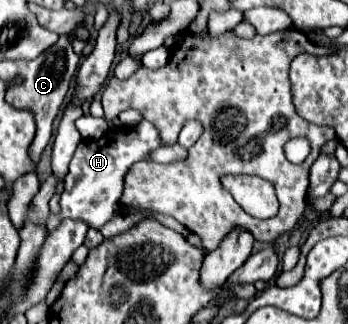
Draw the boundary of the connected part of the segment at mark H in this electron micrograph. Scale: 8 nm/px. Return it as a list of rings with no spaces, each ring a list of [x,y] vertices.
[[[141,121],[135,129],[111,129],[97,141],[81,141],[69,163],[69,173],[65,177],[65,189],[59,201],[59,219],[83,219],[89,223],[89,227],[101,229],[105,221],[109,221],[115,215],[121,215],[119,197],[123,193],[123,177],[127,169],[133,163],[147,159],[149,151],[157,147],[161,147],[161,139],[155,125],[149,121]]]

